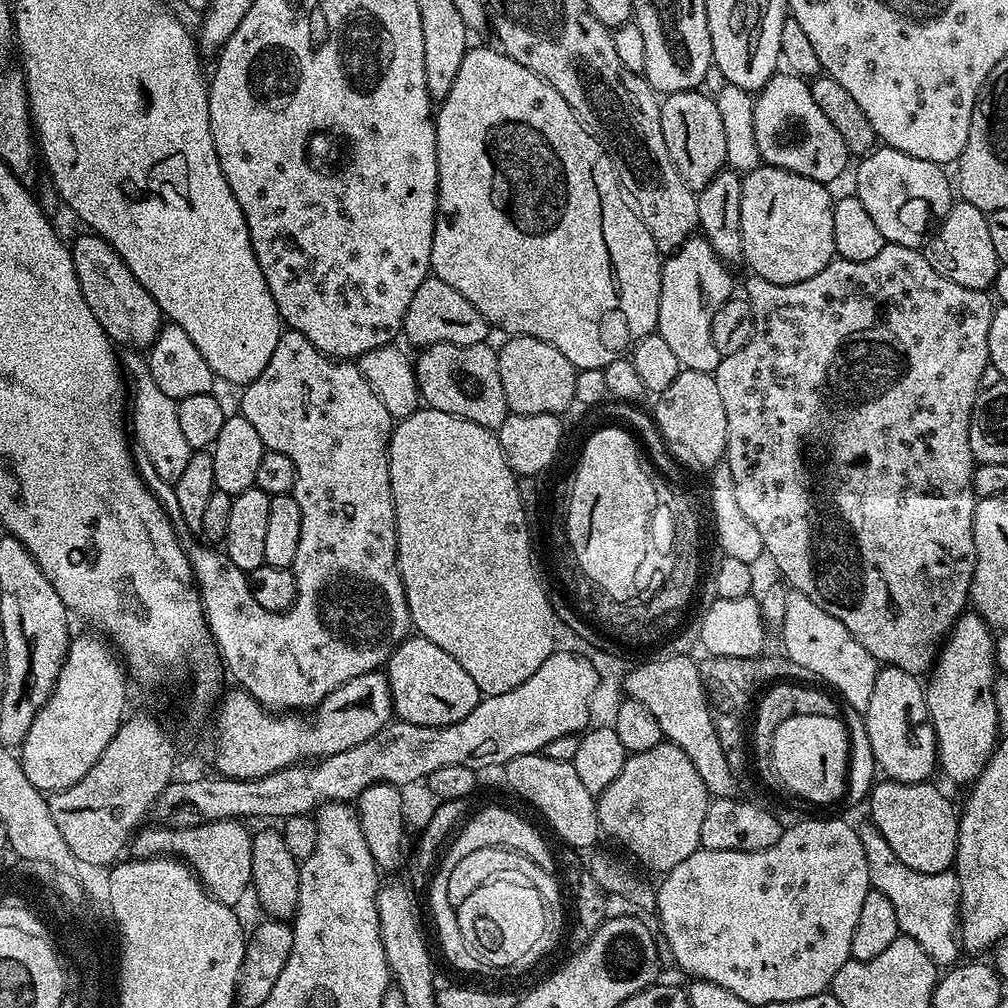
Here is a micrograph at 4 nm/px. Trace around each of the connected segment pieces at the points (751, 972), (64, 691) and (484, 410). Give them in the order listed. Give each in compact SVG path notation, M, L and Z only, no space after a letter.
M800 820L797 824L788 824L784 832L766 850L757 852L739 852L738 850L706 850L697 848L686 862L678 862L674 870L663 873L656 888L657 906L655 915L660 916L660 928L664 931L664 940L676 959L676 964L688 975L688 978L714 982L714 986L723 986L730 994L738 994L742 1002L749 1006L766 1006L770 1002L794 1002L798 998L810 998L819 992L831 989L834 974L842 970L842 966L852 955L852 939L854 926L858 922L862 902L872 888L870 874L866 866L866 854L862 854L860 833L851 828L844 820Z
M103 635L76 636L68 641L68 653L60 668L58 678L54 682L47 702L40 707L34 722L30 722L30 730L23 744L19 745L18 755L22 770L26 770L26 778L34 782L34 786L45 794L61 792L74 782L78 782L102 758L102 750L106 750L110 738L120 729L126 719L124 707L128 704L129 677L126 669L113 645Z
M485 342L483 344L475 344L474 346L458 346L457 344L431 344L428 348L423 349L419 353L420 357L415 357L414 367L416 370L416 381L420 387L420 394L423 403L427 407L434 410L442 410L446 414L454 414L458 418L466 418L470 422L474 422L483 428L490 428L498 430L502 426L502 422L510 415L508 410L508 403L506 402L506 390L502 390L502 374L500 373L500 358L495 347L491 348L491 343Z

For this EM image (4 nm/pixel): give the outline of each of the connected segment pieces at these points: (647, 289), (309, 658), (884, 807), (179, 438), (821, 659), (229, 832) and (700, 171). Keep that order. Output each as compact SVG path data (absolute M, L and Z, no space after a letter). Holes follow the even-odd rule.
M469 47L468 52L462 58L462 66L458 66L458 78L454 78L454 86L450 86L450 94L446 94L446 98L439 101L438 111L434 116L436 121L438 190L436 191L434 242L430 250L430 262L432 263L430 269L431 275L437 276L442 282L446 282L446 286L458 290L458 294L462 294L462 298L466 298L466 302L470 302L470 306L474 306L474 310L478 310L478 314L482 314L482 318L486 318L493 329L501 328L502 331L508 332L504 334L507 334L509 337L529 336L530 338L538 338L542 342L554 346L554 350L558 350L558 354L566 354L566 358L578 370L581 368L585 368L586 370L605 368L606 366L610 366L610 362L621 359L642 338L651 336L656 332L658 302L660 301L660 291L662 290L662 282L660 281L661 250L654 242L654 238L650 238L650 230L646 230L646 226L642 226L638 214L634 214L634 210L630 210L624 189L620 186L620 180L616 176L616 171L610 162L610 158L604 152L604 147L592 137L591 132L585 128L583 122L574 114L574 110L570 110L570 106L566 106L566 98L562 98L562 94L558 94L558 90L554 90L554 86L550 86L545 80L538 78L538 74L526 70L526 66L514 62L514 58L505 56L503 51L497 50L495 47L492 48Z
M291 330L281 331L278 338L278 346L274 346L274 354L270 354L270 362L266 362L266 370L262 370L262 374L258 374L258 378L246 385L244 392L240 396L240 408L238 408L239 415L246 418L246 422L250 422L250 426L254 426L254 430L258 430L258 438L262 438L265 449L270 452L281 452L286 454L286 458L290 458L290 462L294 462L294 470L296 471L296 481L292 487L290 495L292 495L298 502L298 510L302 510L302 522L300 523L300 545L298 546L298 554L292 563L292 573L296 576L296 597L292 603L292 607L286 612L265 612L263 610L251 610L252 612L224 612L224 568L223 563L216 564L212 568L212 572L197 571L194 576L194 583L200 589L200 601L204 607L204 617L208 619L208 628L212 632L212 640L216 643L216 650L219 659L222 661L223 667L230 675L236 679L235 683L243 688L245 692L252 695L265 710L277 714L296 714L301 710L315 709L317 704L321 704L326 697L334 690L338 690L338 686L342 686L346 682L350 682L350 678L358 678L358 674L366 674L367 672L375 672L383 669L388 663L389 657L392 656L392 651L399 646L404 640L408 639L410 633L413 631L412 619L410 618L410 610L406 606L406 594L402 586L400 578L400 571L396 565L396 515L394 514L394 502L392 501L392 491L390 490L390 470L388 469L388 439L392 437L392 430L394 421L392 415L386 410L386 406L382 406L382 402L378 402L378 394L374 394L374 390L370 390L370 382L366 382L366 378L362 378L359 367L355 363L347 360L333 359L331 356L325 356L314 346L314 342L310 342L302 334L293 332Z
M881 779L872 785L872 791L868 793L866 807L870 815L870 823L877 828L890 842L890 850L910 866L910 870L921 872L927 876L933 876L939 872L947 873L956 863L956 847L958 846L958 826L960 818L958 808L951 804L938 789L932 785L932 782L923 784L907 784L897 780Z
M128 350L125 353L125 356L124 353L122 356L122 368L131 377L130 428L132 424L131 431L134 433L135 443L136 440L140 443L140 448L144 451L145 458L152 463L157 478L165 480L168 486L175 485L176 480L182 478L182 470L186 470L186 462L190 462L194 451L190 442L186 442L179 426L176 401L162 394L158 382L154 382L154 378L148 373L147 359L139 351ZM134 431L136 431L136 436Z
M792 590L789 591L786 598L786 618L782 635L784 635L785 648L783 651L788 659L798 662L798 666L806 666L806 670L814 670L814 674L818 674L820 681L827 685L833 693L838 694L839 699L845 705L856 708L860 713L864 713L868 709L870 694L874 690L876 681L878 661L852 637L850 630L846 630L846 626L842 626L842 622L838 622L838 618L826 614L826 610L822 610L822 606L814 606L814 602L810 602L810 598L806 598L806 594Z
M214 820L190 826L189 828L157 827L157 832L148 832L145 836L137 835L134 844L141 848L144 854L179 854L184 863L195 872L198 879L204 883L204 889L218 902L223 904L239 905L244 895L249 895L251 885L251 844L253 833L248 830L247 823L240 820Z
M703 91L673 92L663 97L660 105L660 121L662 122L662 138L666 138L666 150L686 186L699 190L707 186L721 169L727 165L726 130L722 130L722 117L718 115L718 106L711 95L703 96Z

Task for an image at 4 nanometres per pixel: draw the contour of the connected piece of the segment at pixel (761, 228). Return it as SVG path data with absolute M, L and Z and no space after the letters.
M761 166L754 171L747 173L741 179L741 250L743 252L743 263L748 263L752 267L751 271L755 275L766 278L775 284L797 284L814 274L818 270L825 268L830 261L836 256L836 247L834 246L834 210L832 209L834 201L830 194L827 193L826 184L820 184L814 178L806 178L802 174L794 174L790 170L781 168L770 168Z

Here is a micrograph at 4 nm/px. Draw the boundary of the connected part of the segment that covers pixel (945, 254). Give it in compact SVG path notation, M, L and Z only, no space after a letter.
M963 202L953 203L943 220L939 221L938 227L931 233L926 244L926 255L930 266L934 266L934 270L938 270L942 278L958 282L958 286L983 292L995 285L998 261L994 254L994 242L990 242L987 215L978 210L978 206Z

